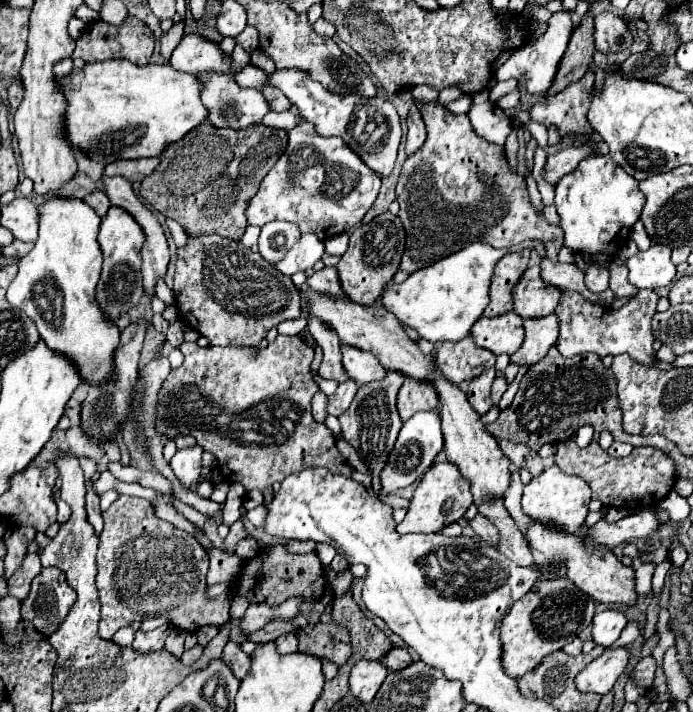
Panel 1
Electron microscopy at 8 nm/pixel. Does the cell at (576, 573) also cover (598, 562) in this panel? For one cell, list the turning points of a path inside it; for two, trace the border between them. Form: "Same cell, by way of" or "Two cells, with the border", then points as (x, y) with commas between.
Same cell, by way of (589, 571)

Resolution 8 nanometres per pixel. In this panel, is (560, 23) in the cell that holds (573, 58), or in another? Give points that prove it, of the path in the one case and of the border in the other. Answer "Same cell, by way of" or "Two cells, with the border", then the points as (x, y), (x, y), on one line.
Two cells, with the border (544, 96), (549, 91), (550, 85), (552, 85), (558, 65), (566, 52), (573, 31)

